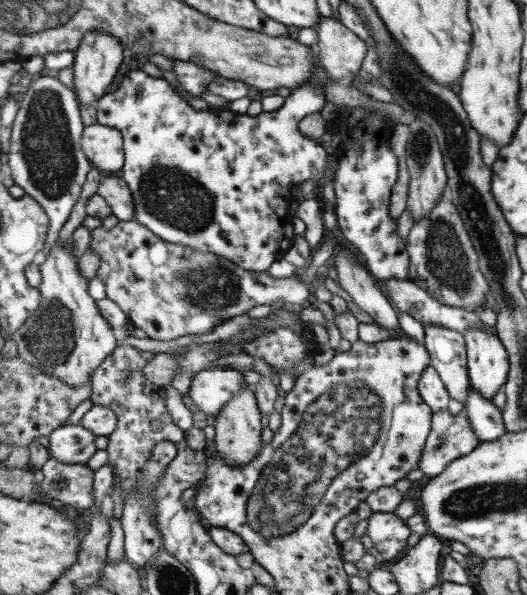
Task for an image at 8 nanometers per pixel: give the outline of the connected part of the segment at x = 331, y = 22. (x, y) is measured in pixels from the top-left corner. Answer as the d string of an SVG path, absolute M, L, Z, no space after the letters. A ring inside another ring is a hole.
M329 17L321 18L317 34L321 65L329 71L331 81L351 84L368 56L367 42L341 21Z

